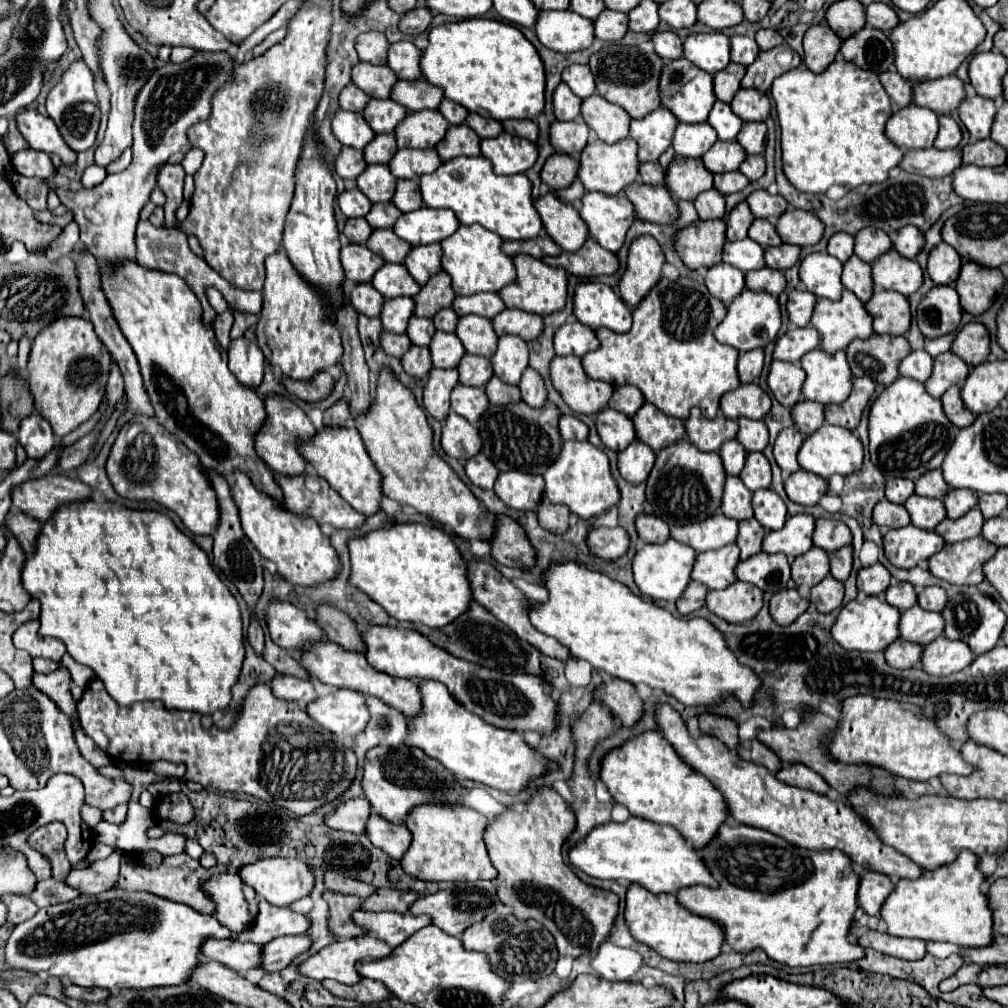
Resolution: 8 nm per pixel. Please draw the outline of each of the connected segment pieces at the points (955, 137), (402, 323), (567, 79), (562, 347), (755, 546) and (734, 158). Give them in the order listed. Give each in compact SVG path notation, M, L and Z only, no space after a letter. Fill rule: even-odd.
M951 116L939 118L939 136L935 140L935 148L957 148L963 138L961 126Z
M393 298L385 300L385 306L381 310L381 320L383 320L383 330L393 332L393 334L405 334L409 318L413 316L415 302L413 298Z
M573 64L571 68L563 70L563 82L565 82L579 98L589 98L591 94L597 92L595 78L593 78L589 66L583 66L583 64Z
M567 322L555 332L555 352L557 356L585 356L587 352L593 352L599 348L599 340L595 336L595 330L581 322Z
M755 518L739 522L737 546L741 548L741 560L747 560L749 556L755 556L761 550L763 538L765 538L765 528Z
M717 140L713 144L713 148L701 158L703 164L707 166L709 172L717 174L717 172L731 172L737 170L743 160L747 158L747 152L743 150L743 146L739 142L721 142Z

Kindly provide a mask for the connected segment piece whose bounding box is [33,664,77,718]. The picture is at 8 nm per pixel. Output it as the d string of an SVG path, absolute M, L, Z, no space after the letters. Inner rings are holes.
M59 664L59 668L51 674L33 674L33 684L35 688L43 690L43 694L47 694L51 700L55 700L55 704L59 704L59 710L67 716L73 718L75 714L77 702L71 696L71 672Z

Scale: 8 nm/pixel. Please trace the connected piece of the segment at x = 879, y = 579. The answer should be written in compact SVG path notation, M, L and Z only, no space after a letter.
M875 564L869 568L863 568L857 576L857 588L863 590L869 596L879 596L883 594L891 584L891 574L885 566Z

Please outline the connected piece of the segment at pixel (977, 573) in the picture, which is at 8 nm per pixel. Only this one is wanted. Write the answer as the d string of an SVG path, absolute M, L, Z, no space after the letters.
M983 536L957 544L945 544L941 552L929 558L929 570L933 576L949 584L977 586L985 580L983 564L991 560L995 552L997 546Z

